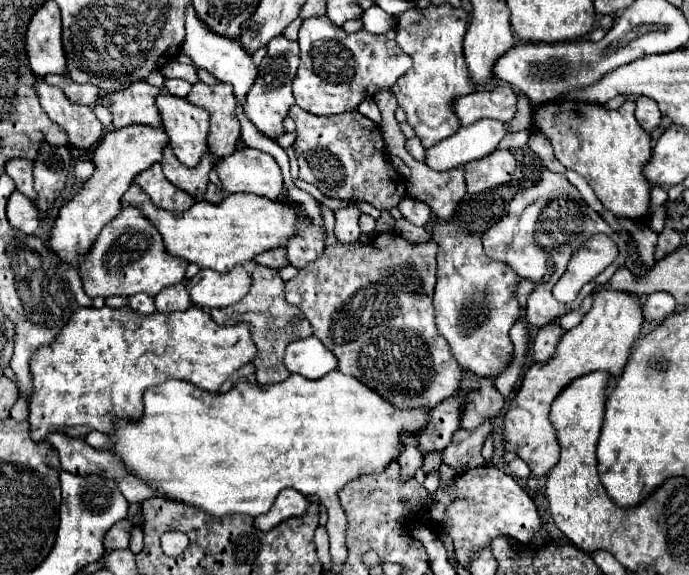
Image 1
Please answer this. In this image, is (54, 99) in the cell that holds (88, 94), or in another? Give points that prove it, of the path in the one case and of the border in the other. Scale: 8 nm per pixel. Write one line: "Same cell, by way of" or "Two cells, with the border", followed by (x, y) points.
Two cells, with the border (43, 79), (43, 81), (46, 82), (46, 84), (57, 86), (62, 92), (64, 92), (64, 94), (72, 102), (75, 102), (76, 104), (91, 105)

